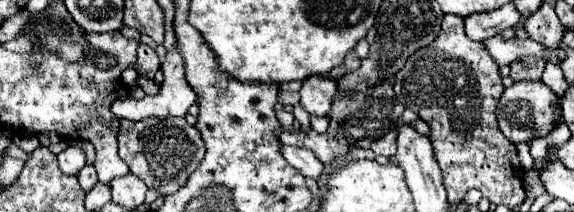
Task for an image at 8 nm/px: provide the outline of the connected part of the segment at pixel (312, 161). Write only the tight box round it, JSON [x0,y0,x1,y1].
[283,145,323,179]

